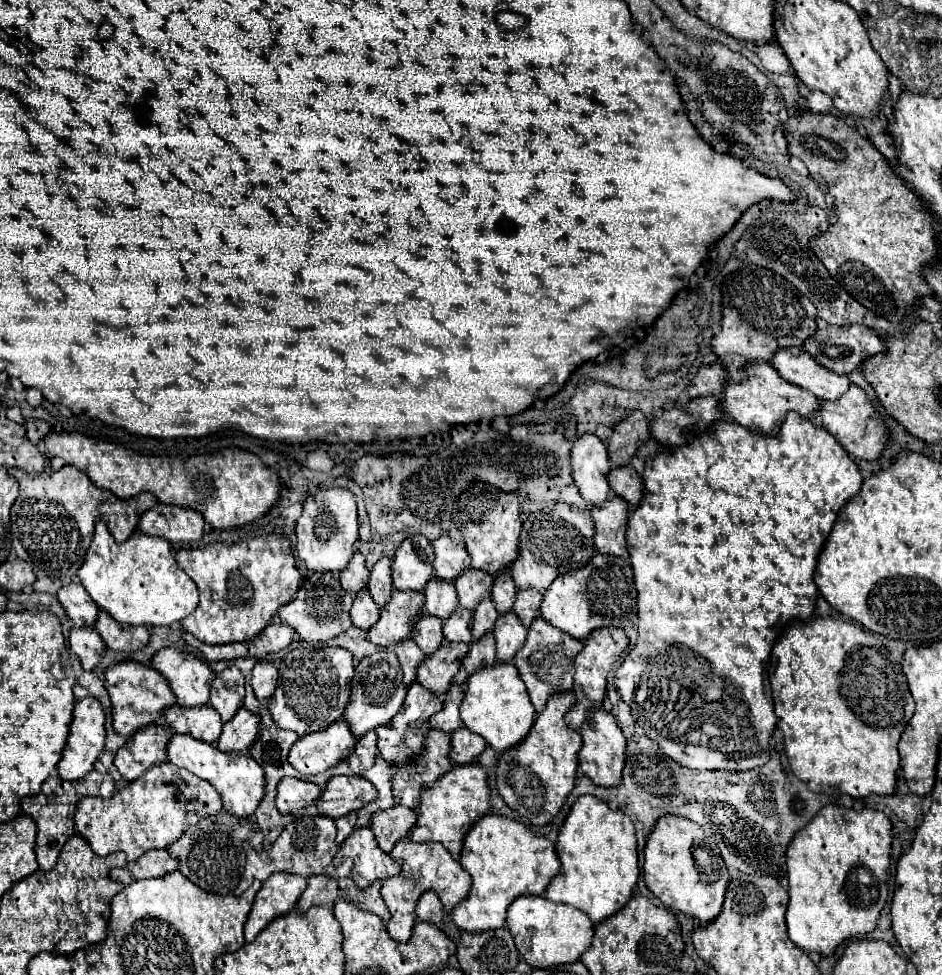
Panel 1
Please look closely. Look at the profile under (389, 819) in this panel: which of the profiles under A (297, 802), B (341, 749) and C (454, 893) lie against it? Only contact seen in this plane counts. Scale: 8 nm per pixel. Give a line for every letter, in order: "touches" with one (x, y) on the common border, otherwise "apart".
A: apart
B: apart
C: touches (396, 842)

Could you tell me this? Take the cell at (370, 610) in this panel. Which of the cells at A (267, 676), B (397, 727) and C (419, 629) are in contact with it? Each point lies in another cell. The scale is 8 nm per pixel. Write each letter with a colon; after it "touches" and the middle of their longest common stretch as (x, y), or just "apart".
A: apart
B: apart
C: apart

